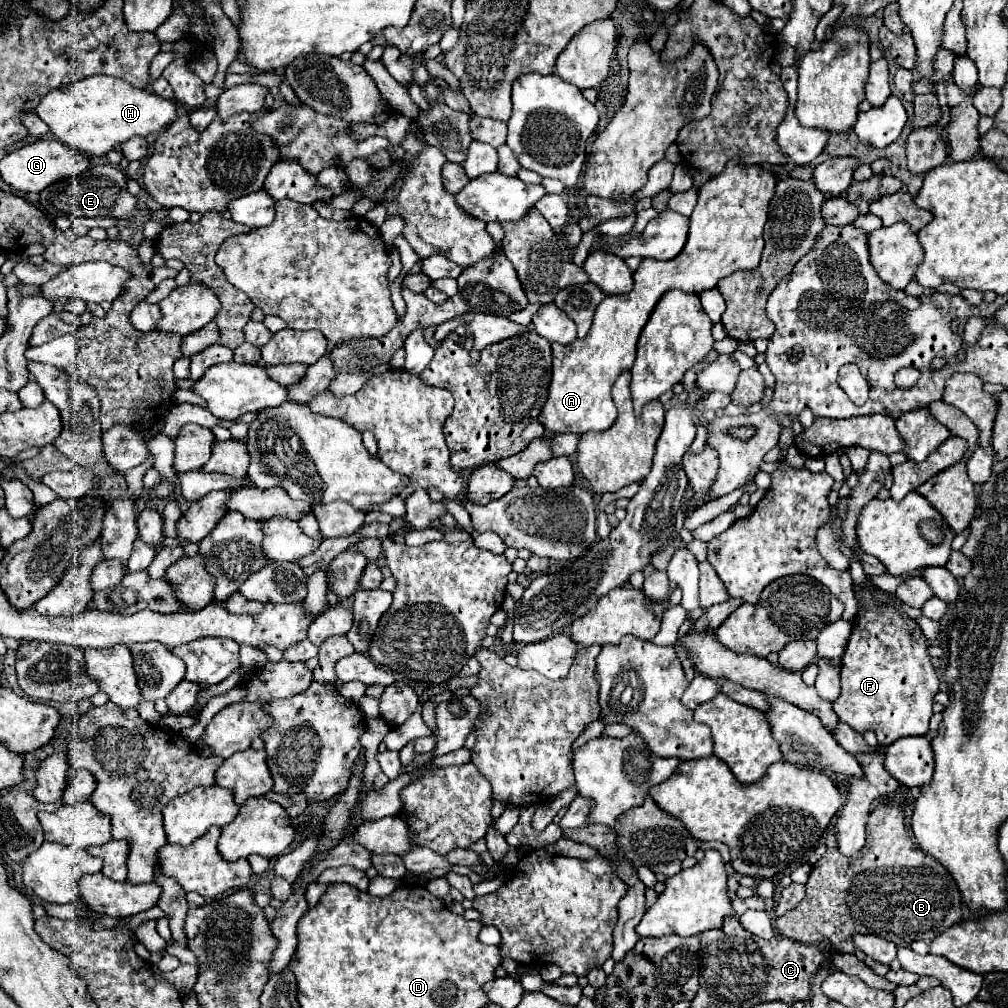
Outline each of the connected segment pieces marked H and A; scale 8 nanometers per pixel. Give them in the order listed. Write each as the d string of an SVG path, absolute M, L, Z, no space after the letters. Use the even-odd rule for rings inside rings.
M93 75L93 77L79 79L67 87L59 87L47 93L37 107L37 115L51 127L51 133L59 141L67 143L73 149L83 151L89 157L101 157L101 155L107 155L111 149L117 149L131 137L149 137L167 129L177 119L177 105L171 99L163 99L145 89L131 87L127 81L121 81L115 77Z
M731 159L731 161L727 163L723 175L717 175L717 177L709 179L709 181L699 189L697 205L695 205L695 209L693 209L693 215L689 217L689 221L691 221L691 223L689 223L689 237L687 237L687 243L685 243L683 251L681 251L675 259L669 259L669 261L643 259L641 265L639 265L639 269L633 273L633 281L635 281L633 291L629 291L629 293L625 293L625 295L607 295L607 299L603 299L603 303L597 307L597 313L595 313L595 319L593 319L593 325L591 325L591 331L587 333L587 337L575 339L575 341L569 343L569 345L561 345L561 343L553 343L553 345L551 345L551 347L553 347L553 377L551 377L551 385L549 385L547 403L543 405L543 409L541 409L541 413L539 413L539 421L541 421L547 429L551 429L553 433L587 433L587 431L603 431L603 429L607 429L607 427L611 427L611 425L615 423L615 419L617 419L617 407L615 407L615 403L613 403L613 399L611 399L611 387L613 387L615 379L617 379L623 371L629 371L629 369L633 367L635 349L637 349L635 345L637 345L639 331L645 327L645 323L647 323L649 315L653 313L657 301L659 301L667 291L671 291L671 289L679 289L679 291L685 291L685 293L695 293L695 295L699 295L699 293L703 293L703 291L707 291L707 289L713 289L719 279L723 279L723 277L727 277L727 275L731 275L731 273L735 273L735 271L751 271L751 269L755 269L755 267L759 265L761 251L763 251L763 235L761 235L761 233L763 233L763 225L765 225L765 221L767 221L767 207L769 207L769 199L773 197L773 193L775 193L775 177L773 177L771 171L763 171L761 167L745 167L745 165L741 165L737 159Z

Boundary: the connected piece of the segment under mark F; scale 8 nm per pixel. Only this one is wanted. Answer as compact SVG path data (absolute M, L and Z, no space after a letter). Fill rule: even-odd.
M867 575L865 585L855 585L861 605L849 643L841 657L841 695L833 709L843 723L857 733L873 731L879 745L887 747L905 735L929 733L933 697L939 691L939 677L929 657L929 641L915 619L901 611L901 605L883 603L875 597L877 587Z

